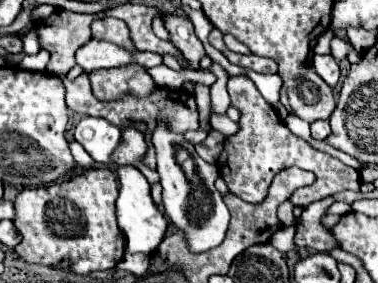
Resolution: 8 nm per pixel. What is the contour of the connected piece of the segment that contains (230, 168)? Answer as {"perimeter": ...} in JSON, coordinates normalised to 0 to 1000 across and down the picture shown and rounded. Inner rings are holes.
{"perimeter":[[[611,269],[606,297],[601,297],[606,339],[611,339],[611,375],[638,389],[638,459],[601,488],[595,502],[595,537],[579,551],[574,565],[574,594],[585,608],[585,629],[601,643],[601,664],[611,686],[632,693],[638,707],[659,714],[659,721],[690,721],[706,693],[706,671],[722,643],[722,622],[765,587],[791,587],[802,601],[823,601],[839,636],[828,657],[796,664],[770,693],[770,714],[780,728],[812,728],[833,707],[881,693],[892,678],[907,671],[934,671],[950,678],[950,608],[939,594],[913,587],[902,565],[828,523],[812,495],[780,481],[754,438],[749,424],[733,410],[733,396],[722,389],[722,375],[712,360],[701,360],[701,346],[685,332],[685,318],[675,311],[675,297],[653,276],[653,269]]]}

